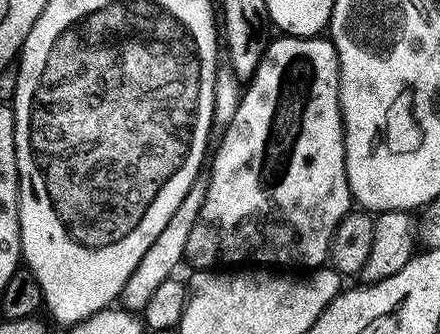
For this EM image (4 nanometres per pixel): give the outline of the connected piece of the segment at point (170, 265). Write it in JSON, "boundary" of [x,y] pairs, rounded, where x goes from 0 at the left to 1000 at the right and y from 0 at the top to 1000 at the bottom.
{"boundary":[[[450,533],[434,557],[434,569],[425,569],[425,593],[416,593],[416,605],[407,605],[407,629],[398,629],[398,641],[389,641],[389,665],[380,665],[380,677],[370,677],[361,713],[352,713],[352,725],[343,725],[334,760],[325,760],[325,772],[316,772],[316,796],[307,796],[298,832],[289,832],[270,889],[273,919],[282,922],[286,934],[327,937],[334,904],[343,904],[345,886],[352,883],[352,865],[366,847],[386,838],[400,817],[393,811],[416,790],[425,713],[434,713],[434,686],[443,677],[443,653],[452,653],[452,629],[461,629],[461,593],[468,581],[470,548],[464,536]]]}

